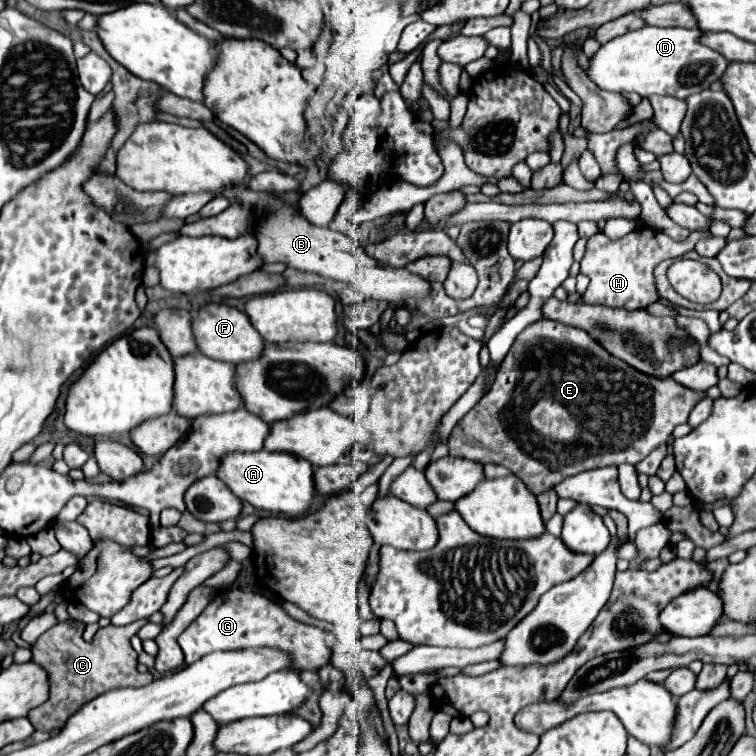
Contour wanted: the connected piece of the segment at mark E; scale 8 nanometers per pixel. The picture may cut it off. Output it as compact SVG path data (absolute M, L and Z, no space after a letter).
M539 319L537 323L531 323L529 327L525 327L517 335L515 343L511 345L507 357L503 359L503 363L499 367L499 373L497 373L497 379L495 379L491 391L487 395L483 395L481 401L453 427L453 433L451 433L449 441L447 441L449 455L463 457L463 459L471 459L471 461L477 461L477 463L499 463L499 465L505 465L509 471L513 471L527 485L527 489L531 493L539 495L543 491L553 489L553 485L557 485L565 477L577 475L581 471L589 471L589 469L597 469L597 467L609 467L609 465L615 465L617 467L621 463L637 465L653 449L657 449L661 443L667 443L667 439L671 437L673 429L689 419L689 413L691 413L693 405L697 405L697 401L701 401L703 397L705 397L705 393L697 393L697 391L685 389L683 385L675 383L673 379L655 379L655 377L649 377L649 375L645 375L645 373L629 367L625 361L609 355L583 329L575 329L575 327L569 327L569 325L551 321L551 319Z

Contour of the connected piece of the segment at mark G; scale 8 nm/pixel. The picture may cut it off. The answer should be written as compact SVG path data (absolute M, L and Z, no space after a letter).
M221 589L217 597L205 607L205 611L179 635L179 645L185 653L185 663L195 663L211 651L229 651L229 649L247 649L247 647L279 647L287 651L293 659L293 667L303 671L317 671L330 662L331 649L335 643L335 635L327 633L313 625L305 625L289 617L277 603L271 599L235 589Z

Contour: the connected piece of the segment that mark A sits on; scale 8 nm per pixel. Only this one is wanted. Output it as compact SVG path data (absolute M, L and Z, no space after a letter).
M261 449L261 453L233 453L233 457L225 457L225 461L221 461L221 469L217 469L215 475L225 481L225 485L229 485L243 503L251 503L257 509L267 509L287 517L299 517L311 511L315 497L313 467L301 457L269 453L265 449Z

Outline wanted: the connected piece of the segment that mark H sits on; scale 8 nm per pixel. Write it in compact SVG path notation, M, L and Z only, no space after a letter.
M637 227L621 239L609 239L605 233L589 237L585 257L581 261L581 273L591 279L587 291L583 293L583 303L623 307L623 309L645 309L659 301L657 287L653 285L653 269L665 259L681 257L687 249L693 249L697 239L709 237L709 233L691 233L683 243L673 241L663 231L651 227Z

